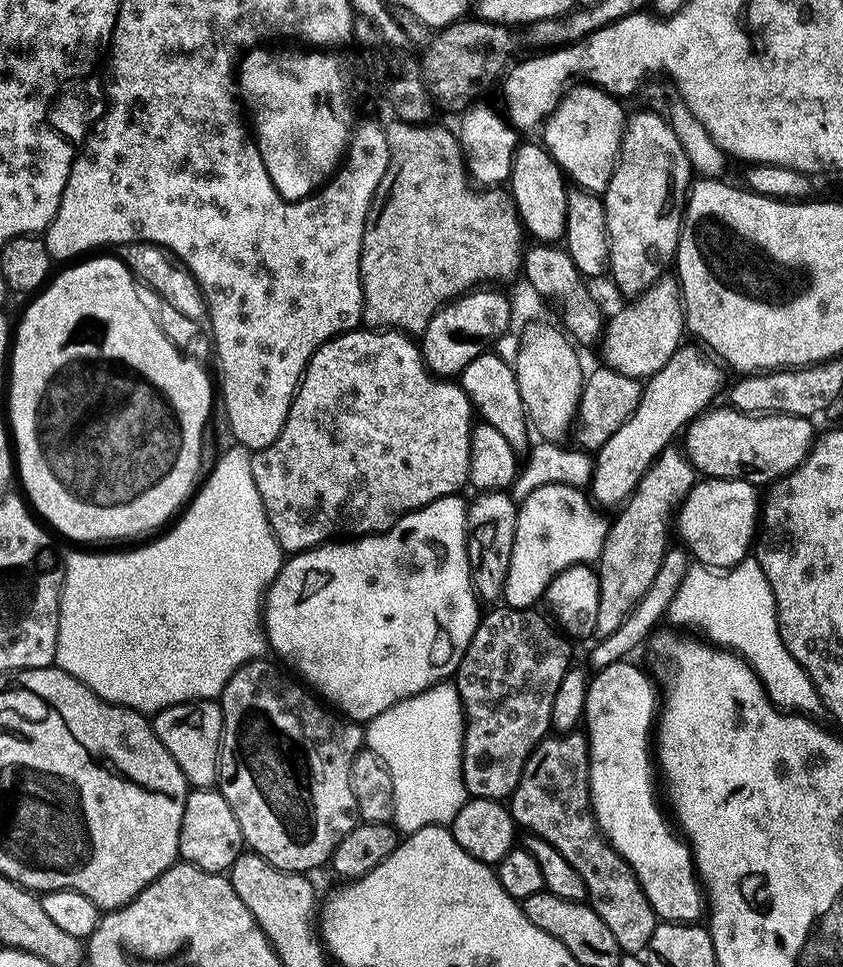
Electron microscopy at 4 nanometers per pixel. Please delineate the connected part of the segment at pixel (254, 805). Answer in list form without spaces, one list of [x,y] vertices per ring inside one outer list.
[[[253,662],[238,670],[224,691],[224,747],[220,753],[222,775],[218,791],[230,804],[245,845],[255,855],[283,872],[312,874],[315,868],[331,861],[338,845],[360,820],[352,771],[354,758],[365,751],[366,732],[359,723],[349,722],[325,707],[303,683],[295,684],[274,665],[264,663]]]

